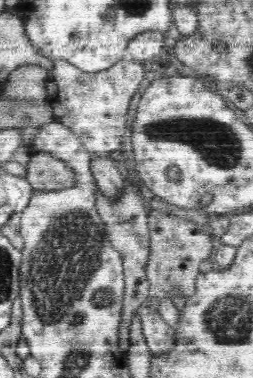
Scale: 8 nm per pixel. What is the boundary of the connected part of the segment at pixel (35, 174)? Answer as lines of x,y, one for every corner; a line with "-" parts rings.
33,154
25,168
25,179
32,185
33,190
62,190
75,182
75,174
71,169
52,155

